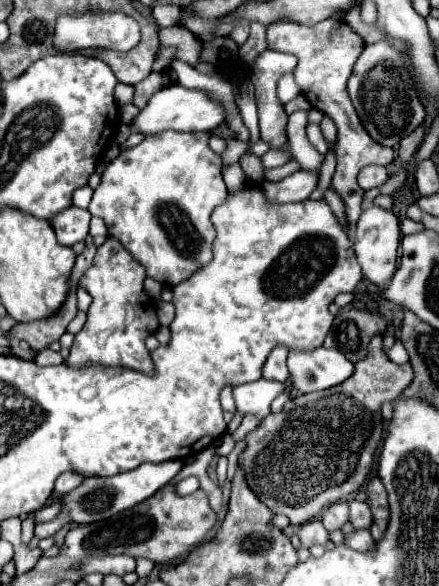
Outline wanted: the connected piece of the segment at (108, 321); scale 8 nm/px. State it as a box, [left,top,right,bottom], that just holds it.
[65,237,159,375]

